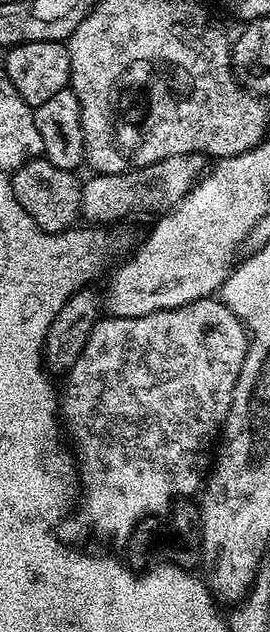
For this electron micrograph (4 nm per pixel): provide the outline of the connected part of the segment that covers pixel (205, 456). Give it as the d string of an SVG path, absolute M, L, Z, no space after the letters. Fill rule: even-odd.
M214 296L201 298L192 304L184 304L175 310L161 310L139 318L106 316L94 325L84 344L84 352L65 375L66 387L63 385L60 390L60 418L69 441L70 438L74 441L72 450L80 463L80 510L82 506L82 518L70 516L63 521L60 527L63 535L78 534L87 526L92 533L99 534L102 538L125 543L147 515L165 515L177 498L189 499L203 489L204 479L212 466L212 451L230 411L232 392L236 388L236 380L244 364L247 341L245 326L222 301Z

